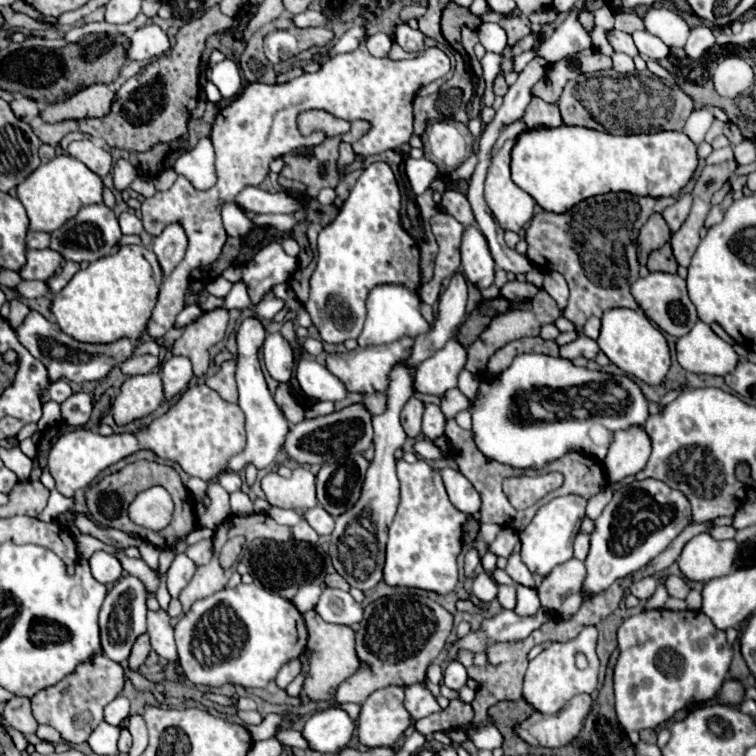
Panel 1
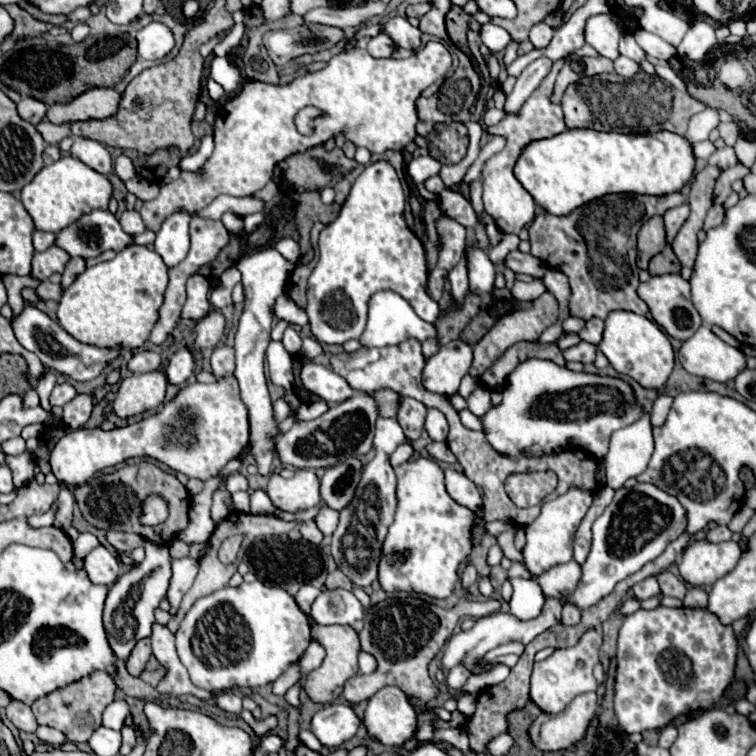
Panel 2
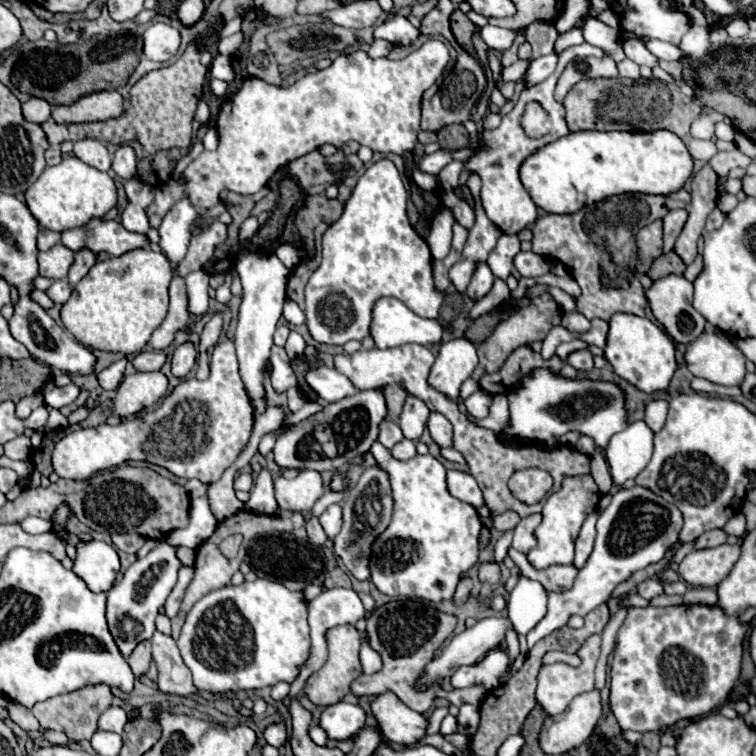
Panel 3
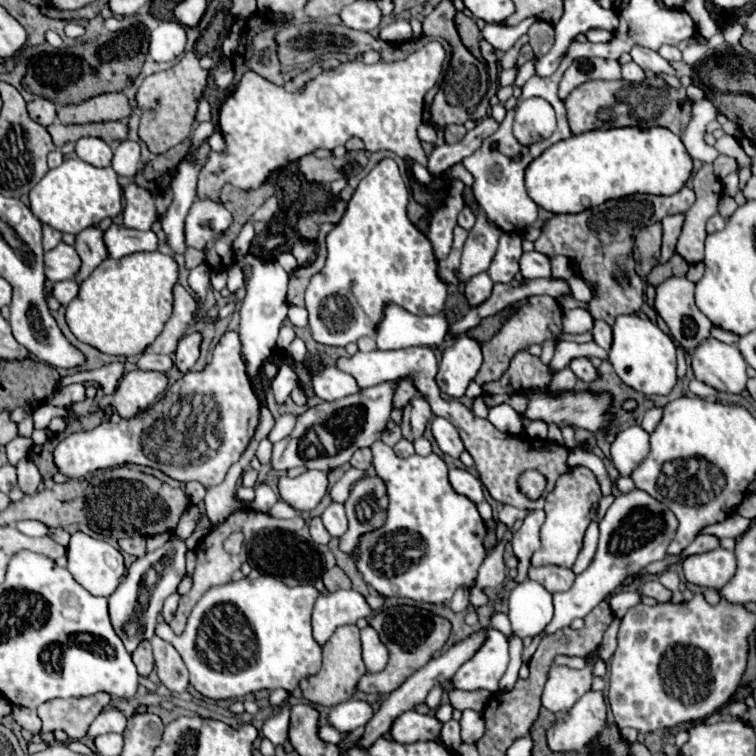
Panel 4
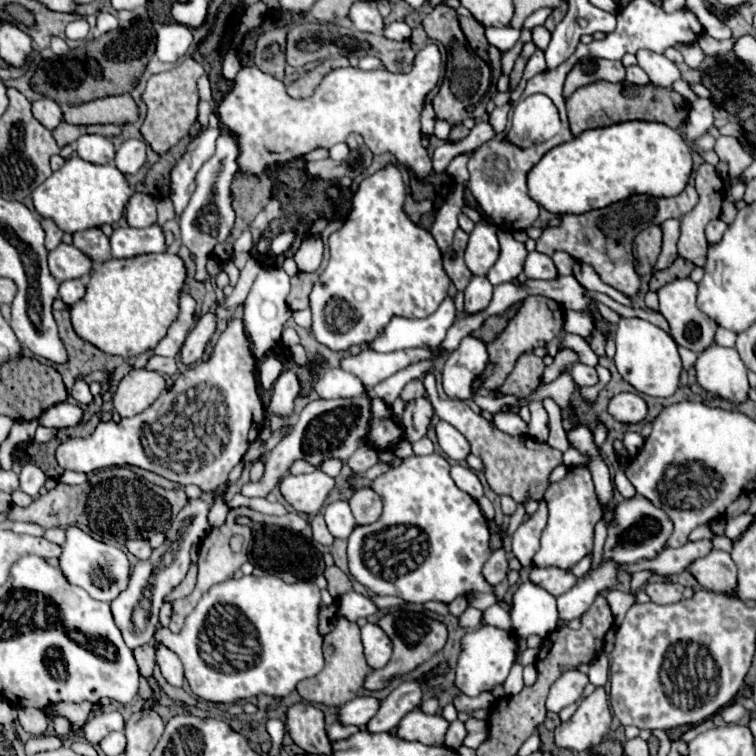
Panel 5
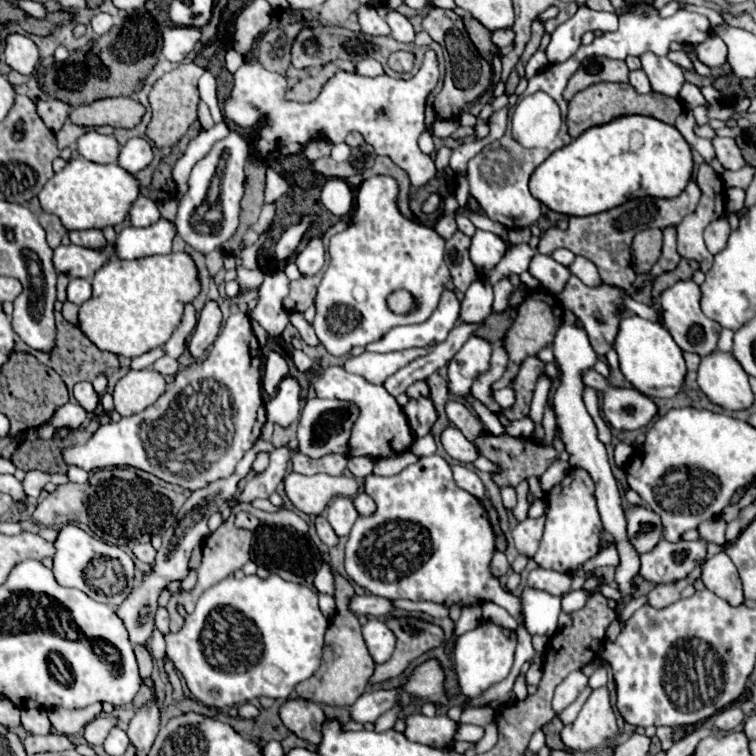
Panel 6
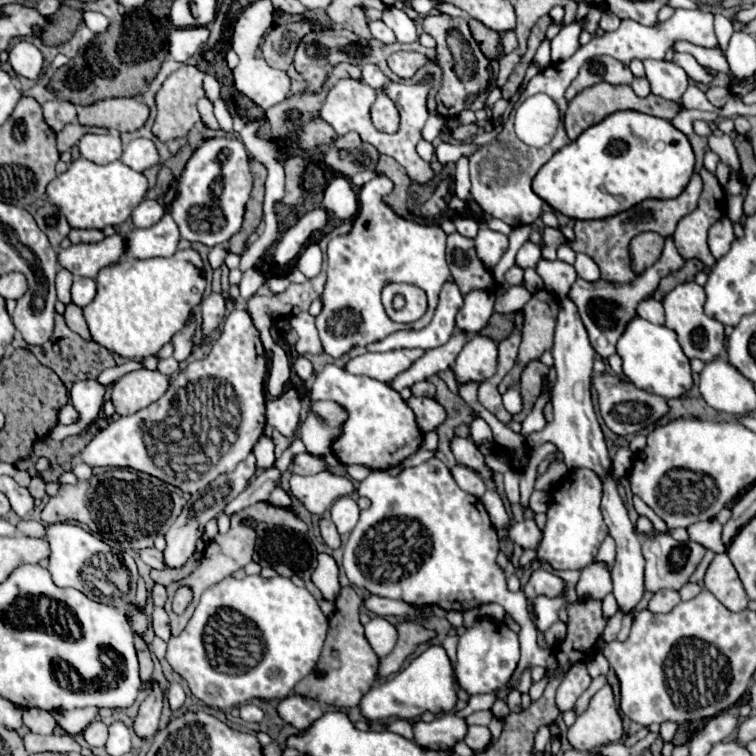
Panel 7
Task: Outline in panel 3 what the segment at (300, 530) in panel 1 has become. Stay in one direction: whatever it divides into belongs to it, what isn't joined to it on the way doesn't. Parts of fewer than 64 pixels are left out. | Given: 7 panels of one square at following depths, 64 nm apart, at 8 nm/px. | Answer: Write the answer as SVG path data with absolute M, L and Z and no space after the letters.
M310 518L310 520L306 522L306 532L308 532L308 536L310 536L310 540L312 540L314 544L324 544L324 542L328 540L328 536L326 536L322 524L318 522L318 518Z

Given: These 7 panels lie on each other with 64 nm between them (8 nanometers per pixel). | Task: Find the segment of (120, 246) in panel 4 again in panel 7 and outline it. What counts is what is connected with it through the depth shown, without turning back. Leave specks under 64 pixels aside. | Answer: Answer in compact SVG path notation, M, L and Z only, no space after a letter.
M166 214L158 224L132 230L126 234L126 254L134 258L156 258L156 256L172 256L180 242L180 230L170 214Z

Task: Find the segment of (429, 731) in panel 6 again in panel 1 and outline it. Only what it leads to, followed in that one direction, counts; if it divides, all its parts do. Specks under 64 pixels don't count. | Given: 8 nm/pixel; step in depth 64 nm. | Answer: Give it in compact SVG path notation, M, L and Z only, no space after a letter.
M388 686L376 690L362 704L358 716L358 738L364 746L394 746L412 726L412 716L404 706L404 688Z

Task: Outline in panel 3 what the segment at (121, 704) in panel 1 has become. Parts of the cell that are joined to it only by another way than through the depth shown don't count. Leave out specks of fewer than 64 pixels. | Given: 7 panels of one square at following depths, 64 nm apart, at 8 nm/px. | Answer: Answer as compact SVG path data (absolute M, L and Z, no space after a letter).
M110 706L98 720L98 730L104 730L104 732L116 732L116 734L122 734L122 728L124 724L128 722L128 714L118 708L118 706Z

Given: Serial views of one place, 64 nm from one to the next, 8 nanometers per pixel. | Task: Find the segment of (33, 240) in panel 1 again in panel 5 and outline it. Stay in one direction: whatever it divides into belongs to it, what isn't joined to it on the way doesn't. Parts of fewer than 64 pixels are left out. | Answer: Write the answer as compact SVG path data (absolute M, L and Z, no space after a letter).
M40 220L40 224L42 224L42 228L44 228L44 232L46 232L46 248L48 250L54 250L60 242L62 242L62 230L60 228L56 228L56 224L54 224L54 220Z

